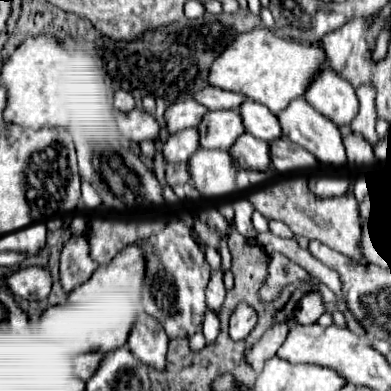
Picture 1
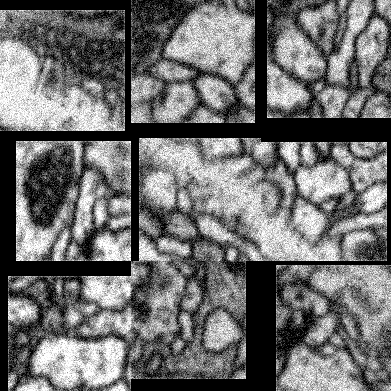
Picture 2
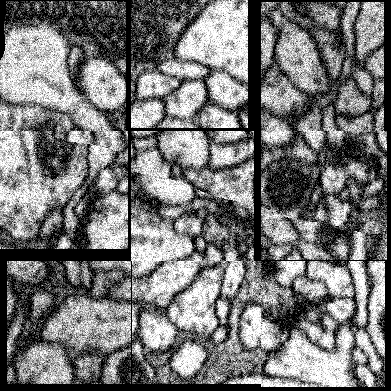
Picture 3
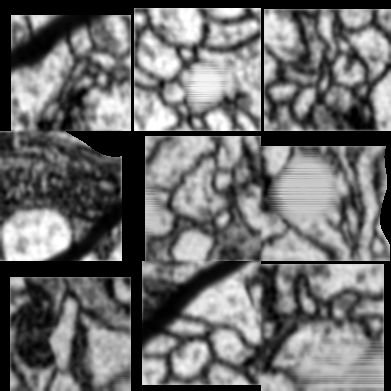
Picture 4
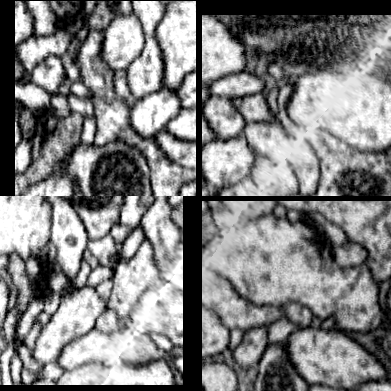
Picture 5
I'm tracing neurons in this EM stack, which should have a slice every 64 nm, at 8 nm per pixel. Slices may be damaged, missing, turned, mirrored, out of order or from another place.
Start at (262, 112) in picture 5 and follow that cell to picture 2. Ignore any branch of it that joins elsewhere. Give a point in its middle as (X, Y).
(137, 88)

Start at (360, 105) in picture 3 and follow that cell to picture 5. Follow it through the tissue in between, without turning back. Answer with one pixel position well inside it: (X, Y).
(47, 75)

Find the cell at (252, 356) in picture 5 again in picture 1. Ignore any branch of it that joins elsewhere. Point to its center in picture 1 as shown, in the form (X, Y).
(149, 343)

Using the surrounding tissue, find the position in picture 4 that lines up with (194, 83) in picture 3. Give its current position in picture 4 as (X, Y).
(207, 342)

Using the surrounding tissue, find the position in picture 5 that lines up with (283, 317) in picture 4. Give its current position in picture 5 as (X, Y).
(358, 327)

